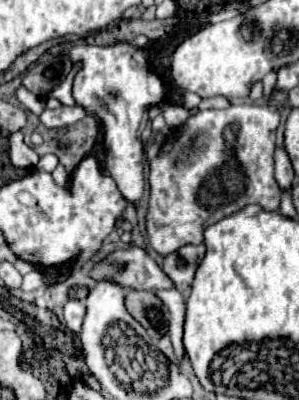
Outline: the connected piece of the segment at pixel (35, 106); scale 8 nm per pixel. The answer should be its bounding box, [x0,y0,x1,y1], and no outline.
[16,87,46,115]

